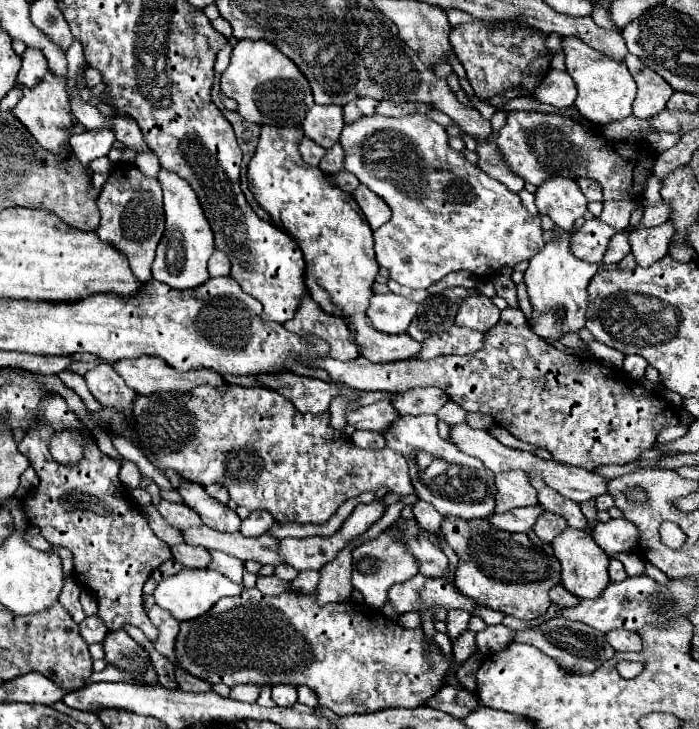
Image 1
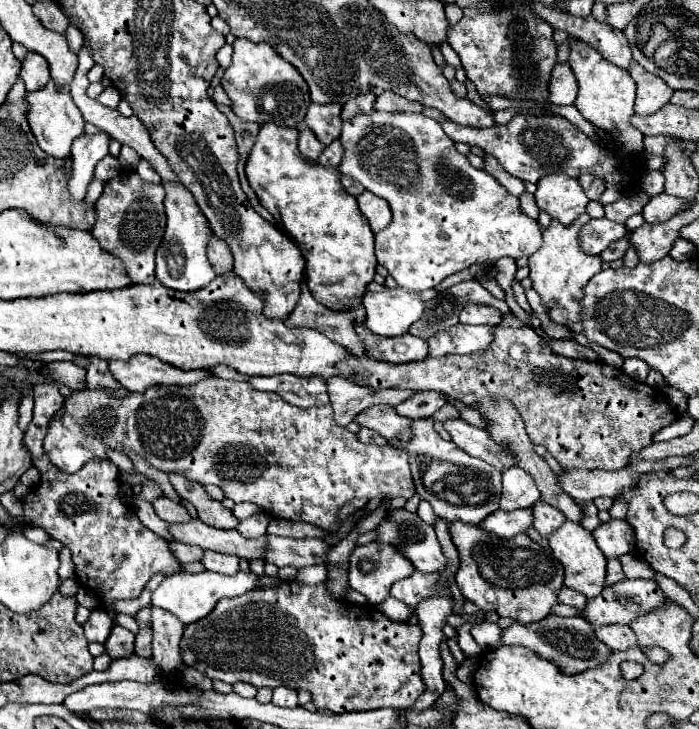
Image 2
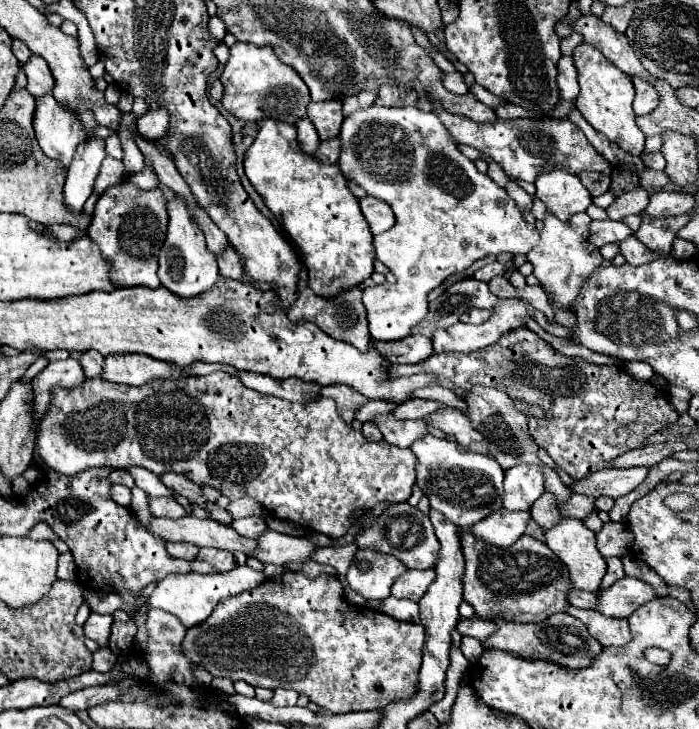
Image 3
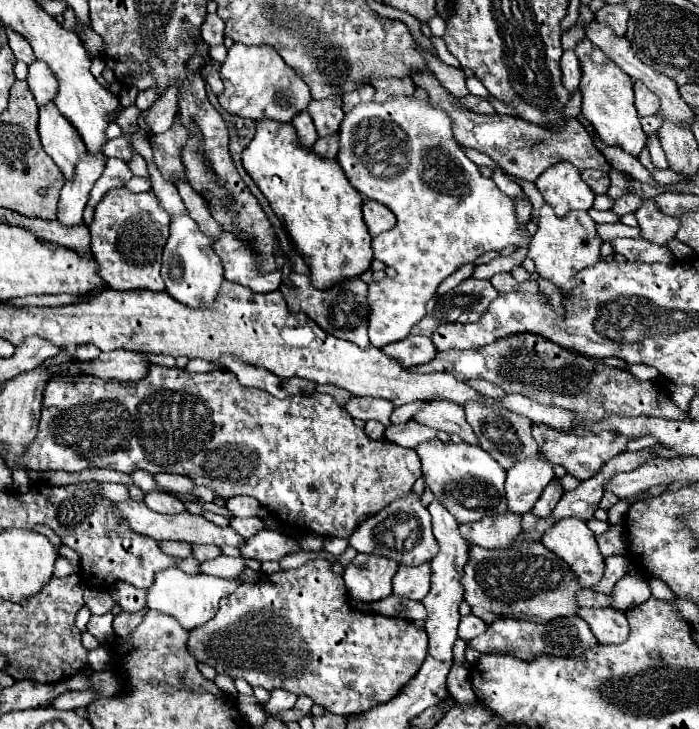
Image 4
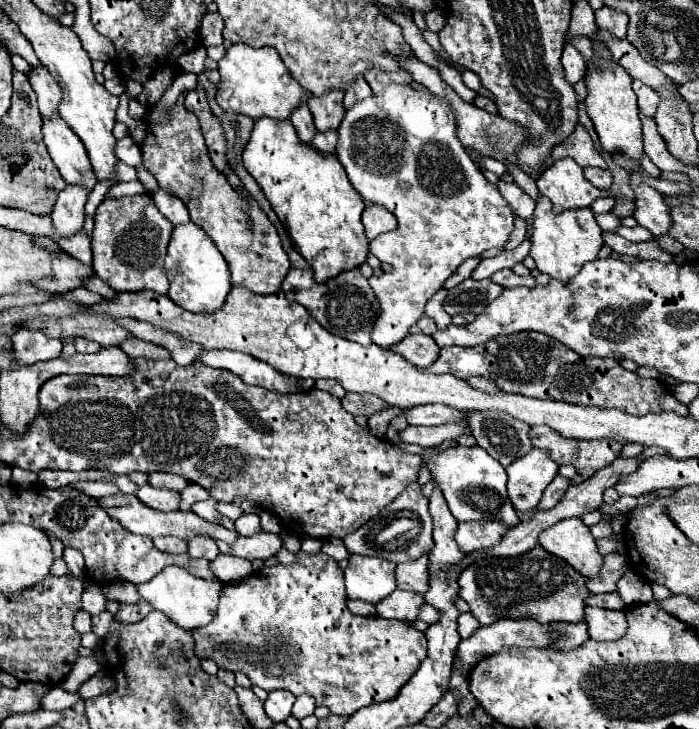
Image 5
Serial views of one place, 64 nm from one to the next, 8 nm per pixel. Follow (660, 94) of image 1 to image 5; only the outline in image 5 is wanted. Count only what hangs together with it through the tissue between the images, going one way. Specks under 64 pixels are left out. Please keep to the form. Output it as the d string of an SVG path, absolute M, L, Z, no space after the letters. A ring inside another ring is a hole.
M634 80L634 92L638 96L638 108L640 108L640 112L644 116L654 116L656 108L658 108L658 102L660 102L658 94L650 86L646 86L646 84L638 82L638 80Z

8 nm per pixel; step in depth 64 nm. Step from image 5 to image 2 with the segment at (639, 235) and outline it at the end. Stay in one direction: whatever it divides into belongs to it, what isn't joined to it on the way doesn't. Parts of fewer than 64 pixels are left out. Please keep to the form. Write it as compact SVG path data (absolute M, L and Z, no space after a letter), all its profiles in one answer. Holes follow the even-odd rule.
M608 218L590 220L580 232L580 246L586 254L600 254L602 250L606 250L608 244L622 240L626 232L628 230L624 224L616 224Z

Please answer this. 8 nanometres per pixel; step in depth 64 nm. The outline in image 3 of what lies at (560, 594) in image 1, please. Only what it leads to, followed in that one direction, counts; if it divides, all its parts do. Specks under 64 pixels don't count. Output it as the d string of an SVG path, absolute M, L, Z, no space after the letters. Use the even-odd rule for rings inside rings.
M572 588L568 598L570 598L570 604L576 606L576 608L594 608L598 604L596 592L584 592L584 590L578 590L578 588Z

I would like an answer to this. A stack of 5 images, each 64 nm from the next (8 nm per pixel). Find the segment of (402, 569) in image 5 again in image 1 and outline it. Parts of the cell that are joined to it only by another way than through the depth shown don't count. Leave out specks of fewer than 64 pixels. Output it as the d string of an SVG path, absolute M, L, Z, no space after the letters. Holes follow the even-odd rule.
M416 574L408 582L400 582L390 588L388 600L398 606L402 612L410 610L426 610L426 606L438 606L438 608L464 608L474 610L476 602L460 594L452 584L448 584L444 578L426 578L422 574Z

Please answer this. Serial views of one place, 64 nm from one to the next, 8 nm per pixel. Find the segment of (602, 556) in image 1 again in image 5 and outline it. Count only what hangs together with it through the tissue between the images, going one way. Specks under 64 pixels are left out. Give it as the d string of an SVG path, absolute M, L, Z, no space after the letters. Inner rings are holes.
M580 518L560 520L558 524L546 528L538 536L538 544L550 554L578 568L578 572L586 578L598 574L602 566L602 554L596 548L594 536Z

